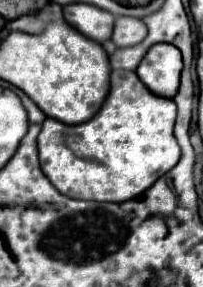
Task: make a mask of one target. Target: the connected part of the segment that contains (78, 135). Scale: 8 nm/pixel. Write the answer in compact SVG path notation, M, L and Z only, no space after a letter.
M114 70L110 94L100 112L78 126L46 118L38 136L40 166L58 192L76 200L126 202L146 192L180 160L174 138L176 104L152 96L136 72Z

